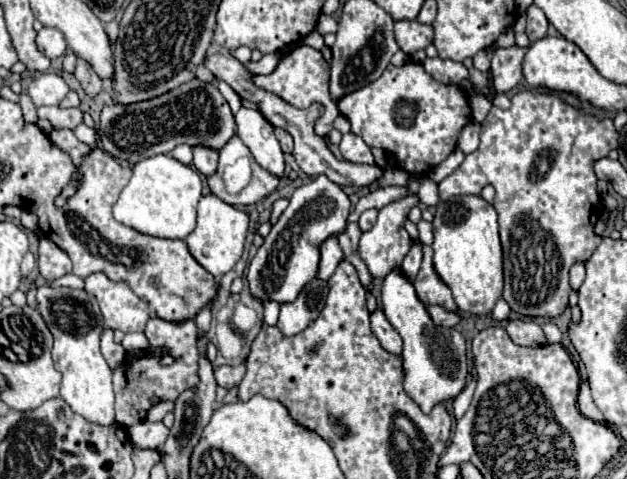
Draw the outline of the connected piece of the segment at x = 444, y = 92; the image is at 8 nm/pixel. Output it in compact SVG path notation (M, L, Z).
M406 62L402 66L390 64L376 82L368 84L366 88L360 88L358 92L344 96L338 102L338 110L352 124L352 134L360 136L372 148L382 148L382 150L394 154L396 162L412 176L418 176L422 172L428 174L442 160L446 160L448 154L456 148L462 128L472 118L472 110L468 106L468 100L466 100L466 94L462 92L462 88L434 80L424 70L424 66L418 62Z

